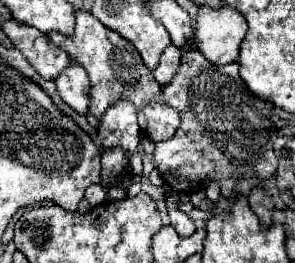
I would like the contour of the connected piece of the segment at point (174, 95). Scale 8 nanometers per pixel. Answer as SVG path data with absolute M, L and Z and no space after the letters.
M189 51L181 57L179 73L173 77L169 85L163 87L165 103L179 111L181 125L177 133L163 143L155 145L155 167L163 175L163 181L175 191L175 193L195 193L199 189L205 189L211 181L217 181L221 185L221 193L225 199L231 197L235 191L235 183L241 179L269 179L277 169L277 157L273 153L273 143L277 137L277 129L271 121L271 109L265 105L265 101L257 99L239 77L239 65L229 63L223 67L211 65L201 53Z

